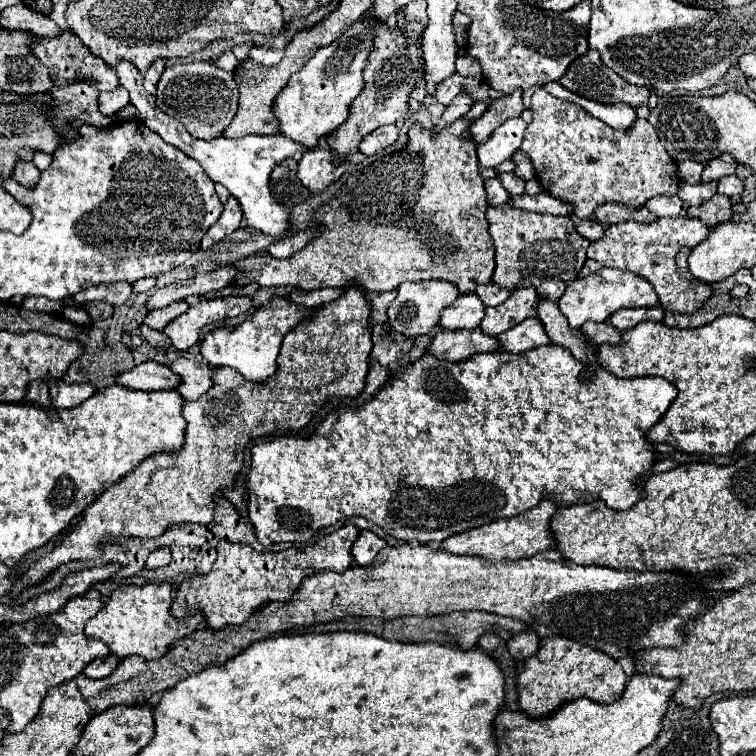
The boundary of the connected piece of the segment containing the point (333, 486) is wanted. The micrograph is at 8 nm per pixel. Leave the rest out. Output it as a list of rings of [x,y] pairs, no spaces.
[[[557,344],[533,348],[525,354],[505,354],[505,352],[487,352],[475,354],[465,362],[449,364],[437,360],[429,354],[411,362],[401,376],[393,376],[387,384],[363,406],[363,408],[339,408],[331,412],[317,428],[311,438],[299,436],[281,436],[271,442],[257,444],[251,450],[251,472],[249,472],[249,518],[255,526],[255,536],[263,546],[277,542],[307,542],[313,532],[327,528],[341,520],[341,516],[363,516],[377,526],[381,526],[389,536],[395,536],[403,542],[417,540],[425,544],[429,540],[443,542],[445,538],[489,524],[497,518],[511,518],[525,510],[535,508],[541,500],[551,500],[557,506],[567,504],[591,504],[603,500],[611,510],[627,510],[637,500],[645,496],[643,492],[643,474],[649,472],[655,464],[655,448],[647,438],[647,430],[657,424],[659,418],[665,416],[673,400],[677,398],[677,388],[661,376],[651,378],[617,378],[607,368],[597,362],[579,362],[565,348],[557,348]]]

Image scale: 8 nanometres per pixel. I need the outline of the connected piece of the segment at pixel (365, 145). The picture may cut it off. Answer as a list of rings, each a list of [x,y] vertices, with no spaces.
[[[395,124],[381,126],[381,128],[377,128],[375,132],[371,132],[369,136],[365,136],[365,140],[361,142],[361,148],[359,148],[359,150],[361,150],[365,156],[373,156],[373,154],[385,150],[387,146],[395,144],[395,142],[397,142],[397,136],[399,136],[399,132],[397,132],[397,126],[395,126]]]

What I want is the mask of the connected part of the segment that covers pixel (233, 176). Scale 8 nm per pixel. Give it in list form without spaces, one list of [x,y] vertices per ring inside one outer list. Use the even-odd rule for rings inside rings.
[[[127,60],[125,64],[119,64],[115,68],[121,86],[129,92],[131,96],[131,104],[137,108],[139,112],[139,120],[153,130],[155,134],[159,134],[167,144],[179,148],[181,152],[185,152],[189,158],[197,160],[203,170],[211,176],[213,182],[223,184],[225,188],[229,188],[229,192],[239,200],[243,216],[247,218],[251,228],[257,228],[273,238],[285,236],[287,232],[291,232],[291,212],[287,208],[281,208],[269,190],[269,172],[285,158],[293,156],[293,158],[301,158],[305,154],[305,148],[297,148],[293,144],[293,140],[281,136],[281,134],[273,134],[273,136],[243,136],[237,140],[229,140],[229,138],[215,138],[215,140],[197,140],[193,138],[183,124],[179,124],[177,120],[173,120],[171,116],[167,116],[165,112],[161,112],[155,104],[155,98],[143,88],[143,76],[137,72],[137,68],[133,68]]]

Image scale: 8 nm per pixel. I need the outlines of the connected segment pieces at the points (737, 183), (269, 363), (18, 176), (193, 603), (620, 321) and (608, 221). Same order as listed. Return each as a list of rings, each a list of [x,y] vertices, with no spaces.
[[[735,174],[731,176],[723,176],[719,180],[719,194],[725,194],[725,196],[735,196],[735,194],[741,194],[743,192],[743,180]]]
[[[275,294],[265,306],[253,312],[253,316],[245,318],[245,322],[239,326],[217,328],[209,332],[201,344],[201,356],[209,366],[227,366],[251,382],[267,382],[269,376],[273,376],[277,370],[277,354],[285,334],[297,328],[297,324],[309,320],[309,316],[313,316],[313,308],[301,308],[289,298]]]
[[[21,160],[21,164],[17,164],[15,172],[13,172],[13,178],[21,184],[21,186],[35,186],[39,182],[39,176],[41,176],[41,170],[33,164],[33,162],[25,162]]]
[[[345,524],[337,532],[321,538],[311,546],[289,546],[287,550],[279,552],[255,552],[251,546],[223,540],[217,548],[217,560],[213,568],[207,574],[181,582],[171,604],[171,614],[175,618],[185,618],[203,612],[207,626],[213,630],[227,624],[243,624],[265,602],[289,602],[299,590],[301,582],[319,570],[343,572],[349,568],[353,564],[351,546],[357,536],[359,530],[353,524]]]
[[[653,306],[653,308],[629,308],[629,310],[617,310],[609,322],[617,328],[617,330],[629,330],[635,324],[643,322],[643,320],[655,320],[661,322],[663,320],[665,310],[661,306]]]
[[[615,202],[601,204],[595,210],[595,218],[603,226],[611,226],[611,224],[625,222],[625,220],[635,220],[635,222],[653,222],[653,220],[657,220],[657,216],[651,214],[645,206],[641,206],[641,208],[627,208],[623,204],[615,204]]]

